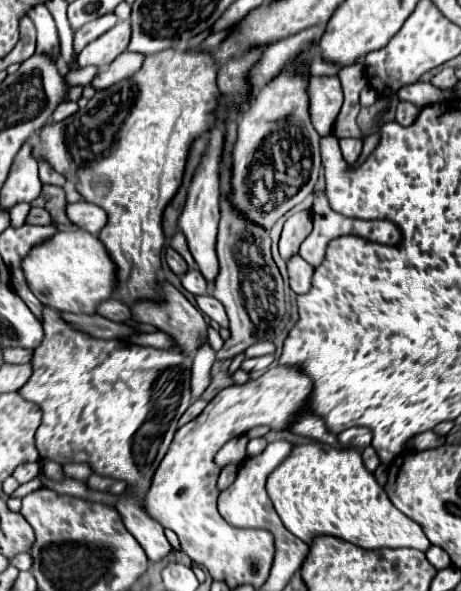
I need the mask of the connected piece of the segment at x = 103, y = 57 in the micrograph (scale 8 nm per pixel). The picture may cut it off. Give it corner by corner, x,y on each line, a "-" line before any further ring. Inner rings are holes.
130,20
118,22
114,28
104,32
100,38
90,42
78,56
78,66
108,66
118,54
122,54
128,48
130,42

